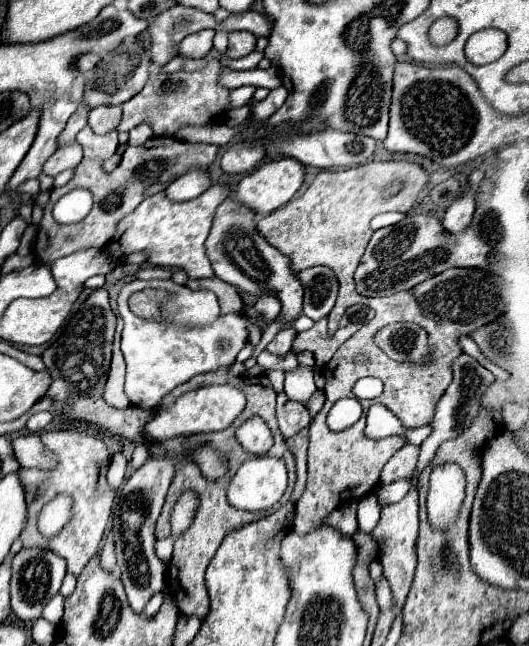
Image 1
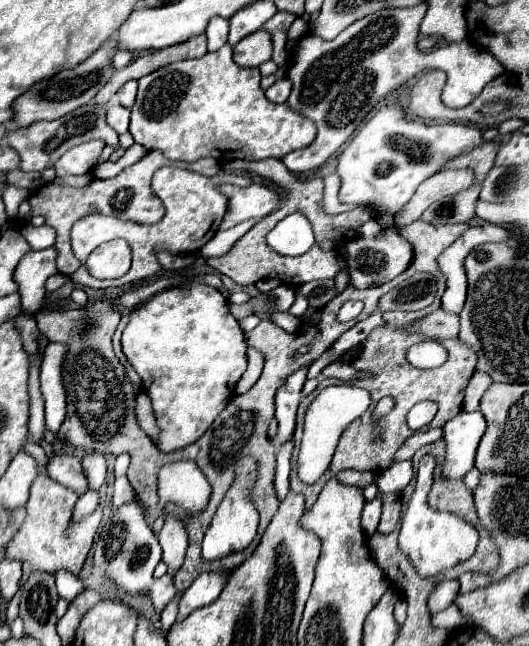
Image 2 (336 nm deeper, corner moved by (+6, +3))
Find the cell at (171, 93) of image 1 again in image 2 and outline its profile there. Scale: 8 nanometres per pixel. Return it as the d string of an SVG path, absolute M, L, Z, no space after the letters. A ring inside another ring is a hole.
M224 44L220 50L216 52L208 52L204 54L202 58L196 58L196 60L182 60L182 62L174 62L174 64L168 64L164 68L158 68L154 70L152 74L146 74L138 80L138 96L136 96L136 102L132 106L132 114L130 114L130 128L128 132L134 136L134 142L142 144L146 150L162 150L166 154L166 158L170 160L186 160L186 162L192 162L192 160L198 160L202 156L212 156L216 158L220 164L224 162L230 162L230 160L236 160L236 158L242 158L242 160L264 160L264 158L282 158L284 154L288 152L294 152L294 150L300 150L304 146L308 146L312 140L314 140L314 124L308 120L308 118L302 118L300 114L294 114L286 104L274 104L274 102L268 102L262 88L260 88L260 72L258 68L242 68L238 64L234 64L232 60L232 46L230 44Z

